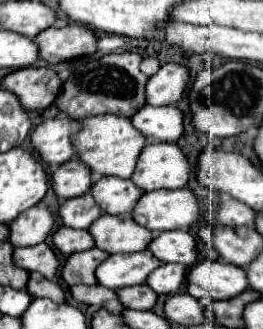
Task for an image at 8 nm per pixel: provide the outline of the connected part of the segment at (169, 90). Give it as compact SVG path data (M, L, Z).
M177 63L163 65L147 81L147 87L145 87L147 103L153 107L175 105L183 97L187 81L189 81L189 71L183 65L177 65Z

